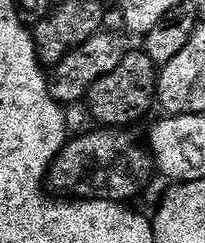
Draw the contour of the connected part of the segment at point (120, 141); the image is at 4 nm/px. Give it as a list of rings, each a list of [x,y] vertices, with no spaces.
[[[97,127],[94,128],[94,133],[85,133],[82,137],[77,137],[74,139],[66,140],[65,146],[61,148],[61,153],[58,155],[55,160],[53,160],[53,165],[49,168],[49,175],[47,178],[47,185],[50,190],[54,194],[57,195],[64,195],[66,198],[73,199],[77,198],[83,201],[116,201],[118,203],[129,203],[132,202],[132,197],[137,197],[141,193],[141,188],[144,187],[145,184],[149,181],[149,176],[154,176],[155,173],[155,166],[153,164],[152,156],[147,155],[146,150],[142,148],[140,149],[139,146],[136,145],[135,142],[132,141],[131,138],[128,137],[128,132],[122,131],[120,128],[117,127]]]

